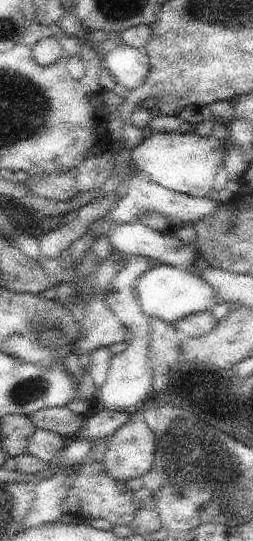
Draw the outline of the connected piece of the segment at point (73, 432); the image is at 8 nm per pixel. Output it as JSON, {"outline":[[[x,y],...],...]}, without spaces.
{"outline":[[[53,406],[39,409],[29,415],[36,429],[45,429],[60,435],[65,441],[77,438],[85,427],[87,417],[69,410],[67,406]]]}

